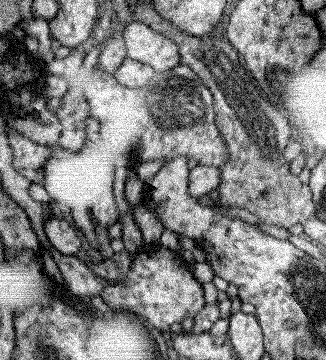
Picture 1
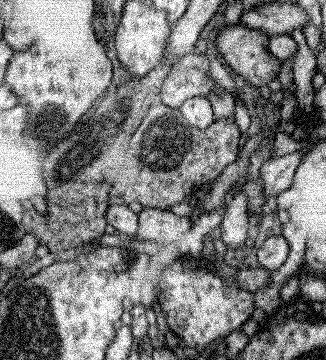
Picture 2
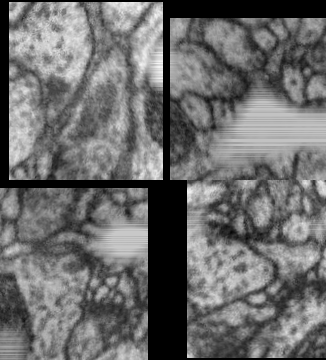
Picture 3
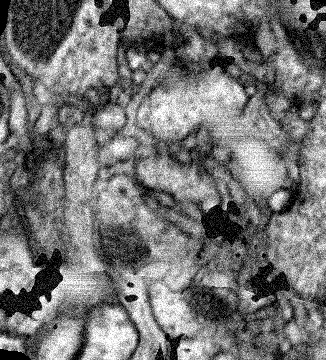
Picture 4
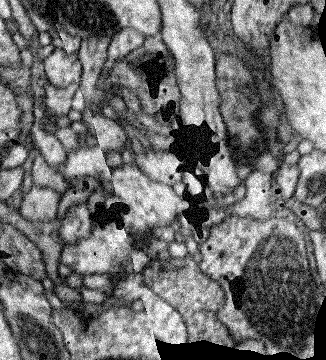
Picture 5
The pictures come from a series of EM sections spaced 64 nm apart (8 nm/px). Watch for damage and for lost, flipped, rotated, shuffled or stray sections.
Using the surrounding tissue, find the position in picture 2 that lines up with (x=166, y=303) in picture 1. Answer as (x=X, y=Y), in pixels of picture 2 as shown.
(x=188, y=319)

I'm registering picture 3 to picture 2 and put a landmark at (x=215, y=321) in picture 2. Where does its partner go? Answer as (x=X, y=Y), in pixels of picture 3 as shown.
(x=223, y=287)

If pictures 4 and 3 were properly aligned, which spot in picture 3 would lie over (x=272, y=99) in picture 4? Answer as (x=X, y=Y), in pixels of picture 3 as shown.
(x=298, y=288)

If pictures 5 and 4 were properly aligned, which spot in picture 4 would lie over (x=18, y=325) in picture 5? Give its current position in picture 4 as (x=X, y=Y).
(x=317, y=49)

